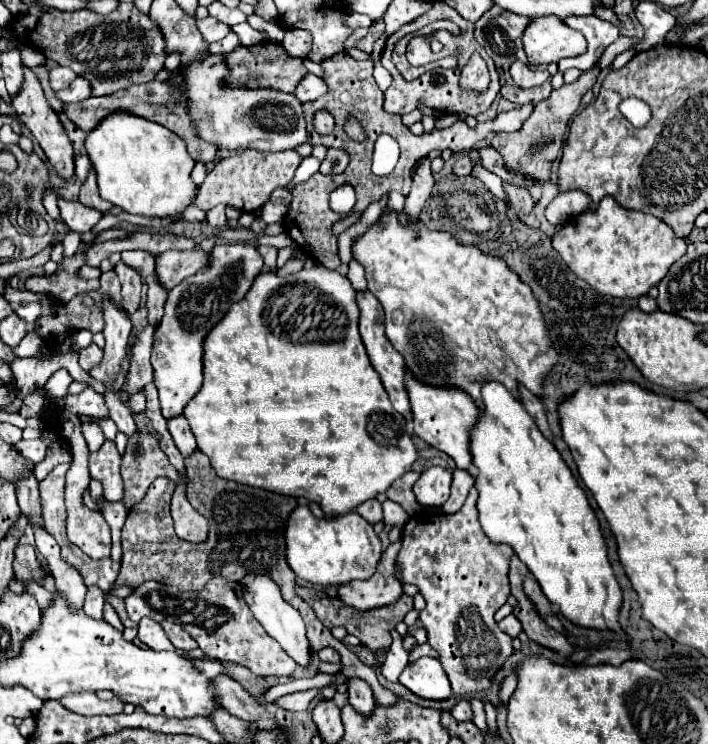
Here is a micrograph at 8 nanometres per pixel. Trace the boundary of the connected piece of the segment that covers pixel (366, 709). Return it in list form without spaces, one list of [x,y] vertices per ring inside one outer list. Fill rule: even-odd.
[[[358,677],[348,679],[348,693],[350,693],[350,705],[354,705],[354,709],[360,715],[370,715],[376,701],[374,701],[374,695],[368,683]]]

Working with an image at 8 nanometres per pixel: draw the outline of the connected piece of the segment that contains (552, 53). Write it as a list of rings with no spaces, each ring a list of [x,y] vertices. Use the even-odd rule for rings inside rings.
[[[532,17],[522,33],[524,51],[534,65],[556,63],[564,57],[576,57],[586,51],[586,39],[570,29],[558,17]]]

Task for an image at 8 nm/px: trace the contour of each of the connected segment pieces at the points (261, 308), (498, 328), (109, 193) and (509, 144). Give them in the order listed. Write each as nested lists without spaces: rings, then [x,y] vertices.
[[[312,257],[306,259],[302,271],[286,277],[280,277],[272,271],[260,273],[254,279],[254,285],[246,293],[246,297],[234,303],[230,311],[224,315],[224,319],[216,325],[216,329],[210,331],[210,335],[204,339],[204,385],[196,393],[196,397],[186,405],[184,413],[186,419],[190,421],[198,449],[204,455],[208,455],[218,477],[232,479],[250,487],[282,493],[282,495],[316,501],[324,513],[328,515],[332,513],[330,517],[348,513],[356,509],[356,505],[374,499],[378,493],[384,493],[396,479],[400,479],[404,473],[410,471],[412,463],[418,457],[416,445],[406,429],[406,419],[394,411],[378,373],[368,361],[364,343],[358,333],[358,305],[354,299],[354,287],[350,279],[340,273],[334,273],[332,269],[326,269],[324,265],[318,265],[318,261],[314,261]]]
[[[386,211],[380,215],[380,219],[368,227],[366,233],[358,235],[354,239],[354,245],[352,245],[352,255],[358,263],[364,265],[366,269],[366,281],[368,281],[368,289],[374,293],[374,297],[382,303],[384,307],[384,313],[386,313],[386,337],[392,341],[394,349],[398,353],[404,355],[404,361],[406,361],[406,367],[424,383],[430,383],[430,385],[454,385],[454,387],[460,387],[464,389],[474,401],[476,405],[480,407],[482,405],[482,397],[480,397],[480,389],[486,381],[498,381],[502,383],[508,391],[514,393],[514,397],[518,397],[518,383],[526,385],[534,395],[540,395],[542,393],[542,377],[544,373],[548,373],[552,369],[552,365],[556,363],[556,351],[552,347],[552,341],[548,337],[548,331],[546,331],[546,323],[544,323],[544,317],[538,309],[538,301],[534,299],[530,287],[526,283],[522,283],[518,279],[518,275],[514,271],[510,271],[510,267],[500,259],[500,257],[494,257],[494,255],[486,255],[482,253],[478,247],[474,245],[460,245],[452,233],[448,231],[432,231],[428,229],[420,219],[410,219],[408,223],[400,223],[400,211]]]
[[[124,111],[110,113],[86,135],[84,147],[96,171],[102,199],[122,207],[126,213],[176,217],[196,195],[196,185],[190,179],[194,161],[184,141],[154,121]]]
[[[592,65],[588,71],[582,71],[582,75],[574,83],[562,85],[560,89],[552,91],[552,95],[548,99],[540,101],[534,107],[532,115],[524,121],[522,129],[518,129],[516,133],[498,133],[492,139],[492,147],[504,157],[504,165],[512,171],[518,171],[522,175],[528,175],[528,177],[540,181],[540,183],[548,181],[550,165],[562,149],[562,141],[564,141],[564,135],[566,135],[568,121],[576,113],[582,95],[594,87],[598,75],[600,75],[598,65]]]

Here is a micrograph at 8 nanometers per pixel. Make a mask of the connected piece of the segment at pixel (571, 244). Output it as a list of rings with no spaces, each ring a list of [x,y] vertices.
[[[604,197],[596,209],[586,209],[572,223],[560,227],[552,237],[552,247],[562,255],[562,259],[574,271],[576,277],[584,279],[598,293],[612,297],[630,297],[630,299],[648,293],[652,285],[664,279],[670,265],[686,253],[684,239],[680,239],[664,221],[658,221],[656,217],[650,217],[646,213],[622,209],[614,201],[614,197]]]

